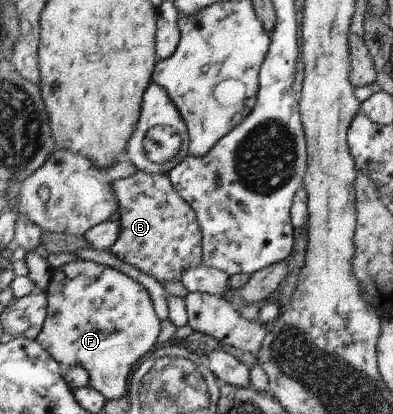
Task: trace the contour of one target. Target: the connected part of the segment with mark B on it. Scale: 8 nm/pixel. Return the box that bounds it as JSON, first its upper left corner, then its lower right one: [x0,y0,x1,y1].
[109,171,203,282]

